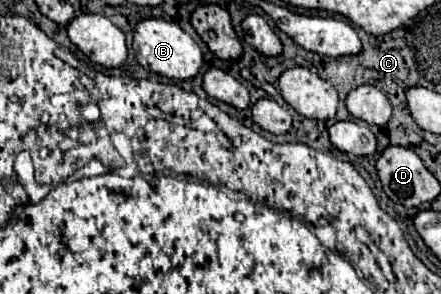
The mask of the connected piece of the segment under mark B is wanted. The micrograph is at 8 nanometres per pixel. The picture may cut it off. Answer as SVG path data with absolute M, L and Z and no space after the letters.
M150 18L138 22L132 46L136 52L136 60L142 68L166 76L170 80L190 80L200 72L204 64L200 46L176 22L168 22L162 18Z

